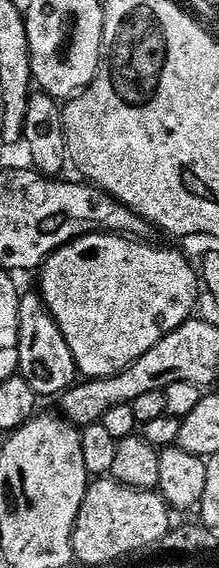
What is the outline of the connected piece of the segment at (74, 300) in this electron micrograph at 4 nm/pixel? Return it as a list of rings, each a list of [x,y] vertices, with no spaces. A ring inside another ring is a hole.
[[[93,232],[55,250],[39,271],[38,293],[48,305],[58,328],[62,328],[62,336],[66,336],[66,344],[70,344],[77,371],[85,379],[109,378],[124,370],[131,362],[150,352],[158,340],[193,317],[196,297],[200,290],[202,294],[197,267],[195,270],[176,250],[163,250],[160,246],[148,244],[128,236]]]

